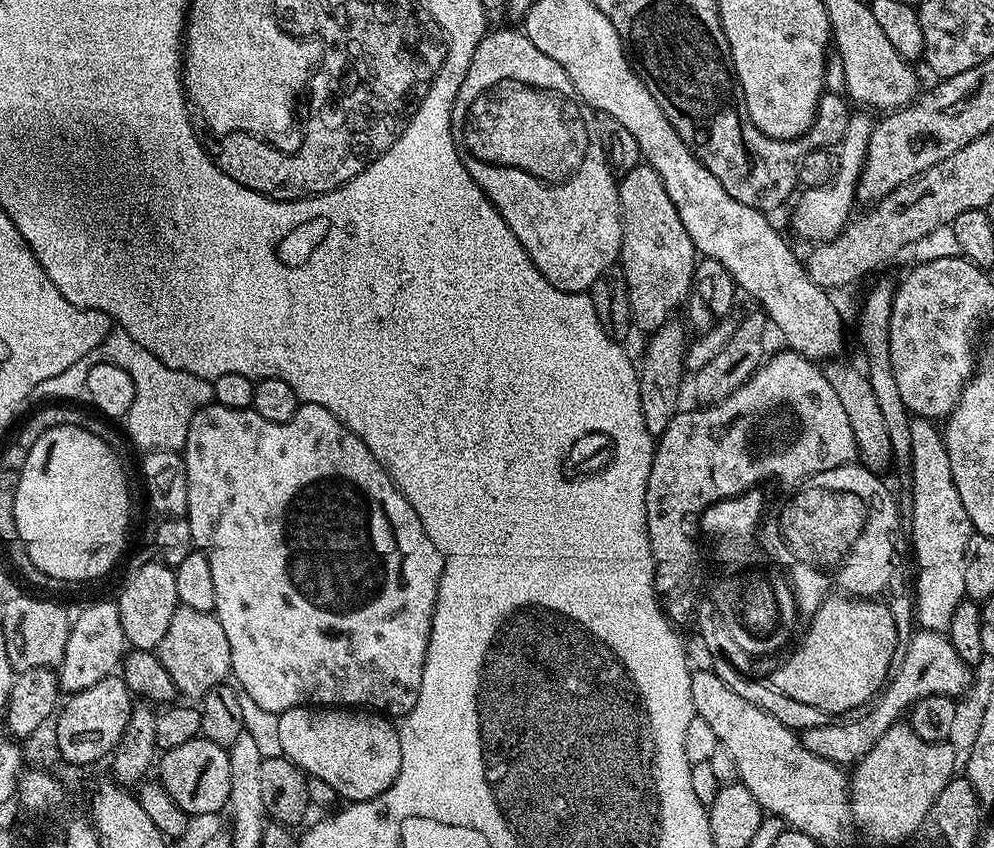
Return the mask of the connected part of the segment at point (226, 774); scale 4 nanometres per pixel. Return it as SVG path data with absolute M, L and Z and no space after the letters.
M197 738L190 742L185 742L183 746L174 746L167 749L159 757L158 760L158 779L160 785L166 790L166 794L170 794L173 804L177 804L179 808L187 812L189 817L208 816L211 812L216 812L221 807L227 805L230 798L230 758L228 757L228 749L220 744L215 744L203 738Z

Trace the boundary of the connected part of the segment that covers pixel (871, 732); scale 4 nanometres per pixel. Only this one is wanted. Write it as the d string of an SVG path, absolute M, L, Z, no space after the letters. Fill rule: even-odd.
M917 631L907 641L904 660L895 665L890 679L875 697L871 707L860 714L865 716L844 718L841 719L844 720L841 724L829 722L822 726L810 726L799 733L800 742L806 750L810 750L810 754L816 754L826 762L855 766L862 758L866 758L866 754L870 754L870 750L874 750L874 742L878 742L878 738L882 738L882 734L886 734L886 730L890 730L890 726L896 724L912 705L917 704L922 698L927 696L960 698L972 680L972 672L970 665L962 662L962 658L958 658L945 633Z

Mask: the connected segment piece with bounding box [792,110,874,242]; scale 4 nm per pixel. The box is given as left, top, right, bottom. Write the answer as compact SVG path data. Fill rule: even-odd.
M864 110L853 111L850 126L846 126L846 134L838 145L840 156L838 152L836 175L833 176L832 181L799 193L800 201L792 212L792 228L802 239L812 240L811 242L833 240L853 215L852 204L857 203L856 187L866 162L866 150L870 146L870 134L874 123L873 117L870 118L867 115L871 116Z

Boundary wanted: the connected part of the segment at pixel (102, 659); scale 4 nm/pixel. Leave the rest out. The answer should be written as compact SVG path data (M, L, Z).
M96 600L80 613L75 613L72 629L66 638L66 654L58 665L59 687L65 693L81 692L94 682L113 675L121 667L130 645L122 628L122 614L119 603L112 600Z

